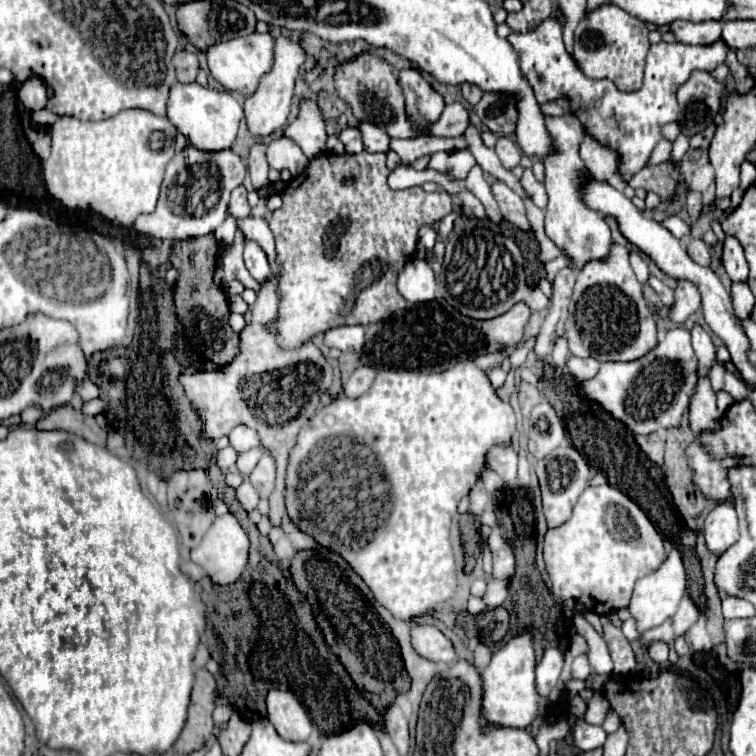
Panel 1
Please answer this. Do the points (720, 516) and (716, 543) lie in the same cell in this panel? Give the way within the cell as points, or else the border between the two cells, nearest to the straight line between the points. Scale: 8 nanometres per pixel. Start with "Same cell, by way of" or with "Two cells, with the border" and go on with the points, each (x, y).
Same cell, by way of (717, 530)

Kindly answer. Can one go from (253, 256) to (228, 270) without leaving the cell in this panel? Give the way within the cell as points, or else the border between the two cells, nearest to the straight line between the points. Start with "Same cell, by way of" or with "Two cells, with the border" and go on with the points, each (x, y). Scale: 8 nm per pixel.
Two cells, with the border (245, 241), (244, 262), (246, 268), (248, 269), (248, 272), (252, 275), (252, 278), (261, 283)

